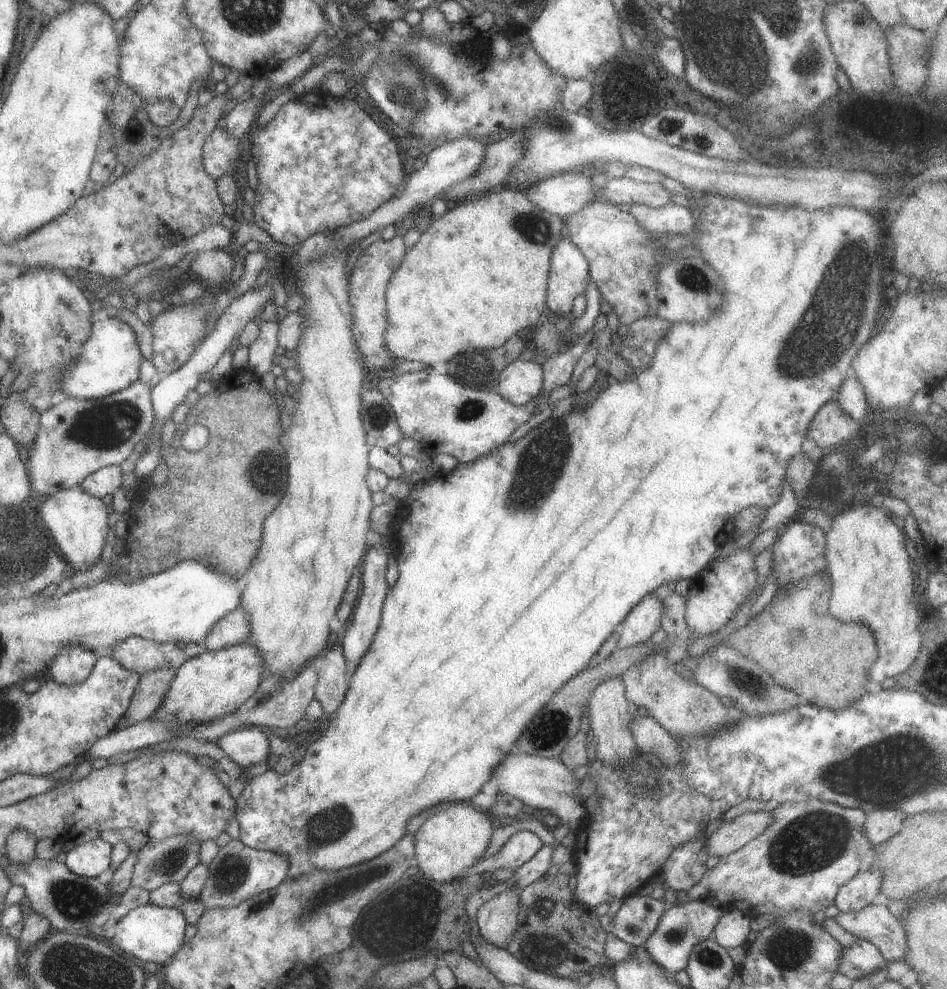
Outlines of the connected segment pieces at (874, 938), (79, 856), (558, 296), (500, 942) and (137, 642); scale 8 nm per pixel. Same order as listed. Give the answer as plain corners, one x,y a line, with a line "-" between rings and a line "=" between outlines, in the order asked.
869,904
855,912
839,912
833,918
842,930
875,946
886,963
903,959
904,931
898,924
899,918
893,916
887,906
=
95,838
81,844
69,845
66,849
64,866
79,877
94,878
108,868
112,847
=
561,236
549,254
548,274
546,275
545,305
552,313
560,317
569,316
572,301
580,293
588,280
588,265
581,252
566,238
=
505,889
487,902
479,902
475,924
480,937
495,947
504,948
518,924
519,889
=
127,636
107,652
122,668
138,676
159,668
177,669
188,657
180,645
159,643
137,636

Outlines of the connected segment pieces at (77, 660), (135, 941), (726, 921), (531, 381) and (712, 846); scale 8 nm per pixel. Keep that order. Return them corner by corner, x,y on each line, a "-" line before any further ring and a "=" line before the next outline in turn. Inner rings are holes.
67,644
67,648
59,648
48,666
51,680
57,684
77,684
87,678
96,660
83,644
=
147,903
133,910
129,909
129,912
114,926
115,932
111,936
113,945
125,954
129,954
137,964
152,962
161,968
183,945
186,921
181,912
175,908
159,907
=
738,909
727,910
717,920
711,938
725,949
746,946
747,934
750,931
749,919
750,916
=
516,359
507,364
496,381
497,392
513,405
523,405
536,397
542,389
542,369
539,362
521,362
=
768,808
760,812
743,812
721,822
709,838
703,838
707,855
721,858
742,848
767,828
767,824
771,824
771,811

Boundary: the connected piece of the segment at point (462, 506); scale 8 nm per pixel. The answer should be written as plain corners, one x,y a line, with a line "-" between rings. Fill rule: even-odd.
701,192
701,202
703,202
703,208
698,210
694,208
694,214
691,214
691,210
685,206
678,206
674,203
668,203
661,207
649,207
642,204
632,204
632,208
627,211
636,223
636,226
644,231
646,238
649,241
657,241
663,239
664,237
674,235
681,237
688,237
690,239
690,252
697,254
701,261
705,262
705,265
713,270
716,275
717,281
720,286
723,286
720,290
721,300
719,300
718,307
715,307
715,312
711,312
711,316
703,321
673,321
668,324
668,329
666,332
657,340
657,343
653,346
651,354
651,360
647,366
643,368
633,368
629,374
623,376
621,380
615,380
615,378
609,377
609,382
599,390
598,394
593,396
593,400
589,400
585,406
575,406
569,410
569,414
561,416
561,418
555,418
555,416
549,416
544,422
541,422
535,428
531,428
529,432
523,434
519,440
515,442
505,442
493,448
491,452
487,452
479,458
474,459
473,462
469,464
463,464
463,466
457,466
455,470
449,470
445,472
441,469
435,473
435,476
425,482
425,486
421,488
410,489
407,497
402,500
397,501
397,510
395,512
395,518
393,518
393,524
391,530
389,530
389,538
392,539
392,545
396,542
394,548
396,554
396,564
397,564
397,581
391,589
388,590
385,600
382,603
382,608
380,611
380,621
378,622
377,629
371,638
371,644
367,648
367,652
363,652
357,668
351,672
348,676
347,691
343,696
343,701
337,710
335,710
335,716
329,720
328,727
324,730
321,736
315,741
307,746
305,750
305,755
302,760
293,764
293,768
287,774
278,774
271,769
265,770
265,772
259,772
259,774
249,774
249,767
242,768
239,778
243,778
243,788
237,796
234,809
235,822
238,825
238,836
237,839
245,847
250,847
251,849
260,849
263,851
275,852
278,854
283,854
288,857
288,872
287,875
290,877
297,877
315,869
324,869
327,871
336,871
344,867
351,867
352,865
366,862
367,860
373,859
374,857
380,856
383,852
386,852
391,846
394,846
399,840
405,835
405,828
403,824
407,823
407,820
415,814
421,813
427,808
431,808
434,805
447,801
464,801
469,800
477,792
479,792
481,786
488,782
491,778
491,770
503,760
503,756
509,751
513,751
513,746
517,736
523,732
528,726
528,724
535,718
533,714
537,714
545,702
551,698
551,694
563,684
567,682
569,678
577,676
579,672
585,669
588,664
589,659
598,652
598,649
606,641
606,639
617,630
618,625
623,621
623,618
627,616
629,610
647,594
654,591
657,587
668,582
677,582
685,579
693,579
697,572
700,572
709,564
712,560
713,552
717,550
717,534
723,530
723,526
729,518
733,518
735,514
738,514
741,510
745,508
755,506
756,508
768,509
772,505
778,502
779,496
781,494
781,484
785,479
785,472
787,469
787,464
795,457
798,456
802,450
801,446
805,440
807,433
807,428
813,420
813,416
822,408
826,403
829,403
831,398
833,398
833,392
840,387
841,383
847,377
849,373
849,366
851,366
851,360
853,356
859,351
859,348
872,336
874,329
876,327
877,314
879,312
879,301
880,301
880,289
879,284
881,283
881,268
883,261
883,250
881,250
881,238
879,237
879,228
877,226
877,220
879,220
879,212
875,211
865,211
864,209
852,208
849,206
825,206
824,208
814,209
814,210
801,210
799,206
795,208
785,208
778,209
777,207
762,207
761,205
754,205
753,203
745,203
740,199
735,199
729,196
717,195
711,192

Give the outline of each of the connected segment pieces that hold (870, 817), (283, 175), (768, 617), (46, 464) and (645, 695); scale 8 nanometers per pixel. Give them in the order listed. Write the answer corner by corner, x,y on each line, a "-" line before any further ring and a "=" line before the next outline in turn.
894,809
875,810
866,814
863,822
863,834
867,836
872,849
887,841
889,836
897,834
903,822
903,812
=
319,88
283,104
264,127
249,132
250,154
257,171
253,222
275,244
294,246
306,237
345,227
371,215
401,189
405,176
393,140
351,98
335,98
=
825,570
807,575
791,583
785,591
777,591
762,612
720,643
731,646
735,652
755,662
777,686
795,692
803,703
813,704
817,708
845,709
867,692
865,682
869,682
867,674
875,661
876,647
870,630
863,628
863,624
835,620
828,612
829,600
830,583
=
137,380
123,390
101,399
82,400
65,397
52,408
39,413
37,432
31,446
27,448
27,460
24,461
31,490
45,497
55,495
61,490
78,486
83,478
101,468
121,465
137,442
145,436
152,423
150,390
149,386
=
663,650
649,652
641,662
629,666
620,675
624,696
630,707
641,706
659,726
677,738
695,738
709,734
719,726
731,726
741,712
736,706
723,706
715,694
701,688
692,680
683,678
673,663
665,658

